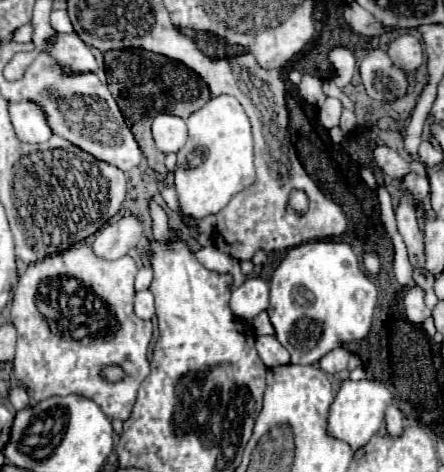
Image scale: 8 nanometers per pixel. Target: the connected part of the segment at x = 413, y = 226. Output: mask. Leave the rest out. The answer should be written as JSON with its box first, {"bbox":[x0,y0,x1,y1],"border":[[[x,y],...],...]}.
{"bbox":[395,193,425,269],"border":[[[401,193],[401,205],[395,211],[397,217],[397,229],[405,239],[409,261],[413,267],[423,269],[425,267],[425,251],[423,251],[423,231],[417,221],[417,209],[413,205],[413,199],[405,193]]]}

